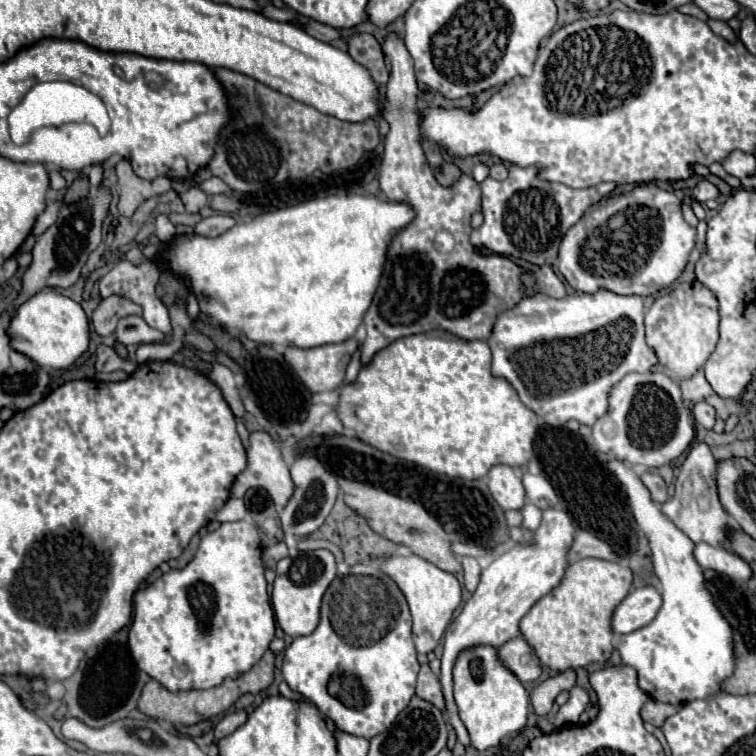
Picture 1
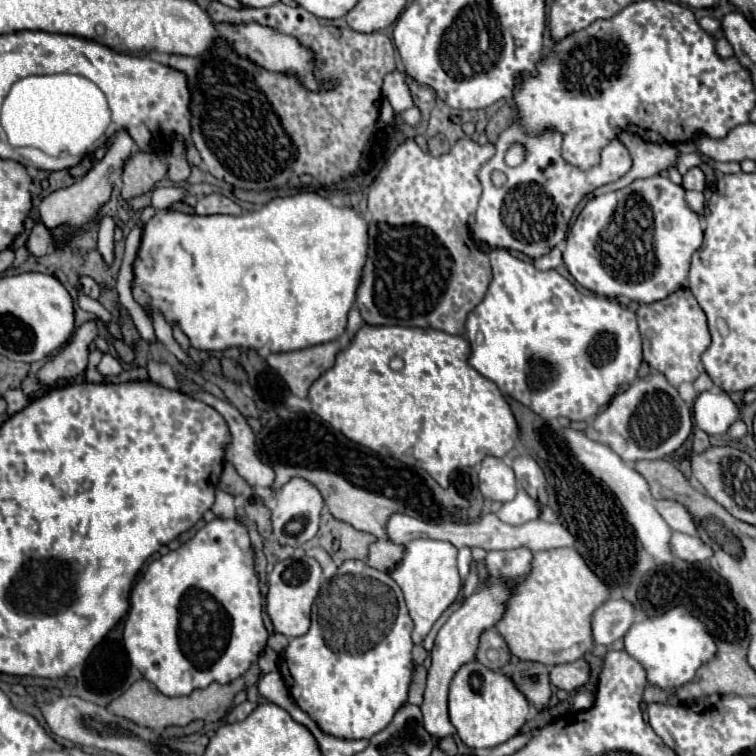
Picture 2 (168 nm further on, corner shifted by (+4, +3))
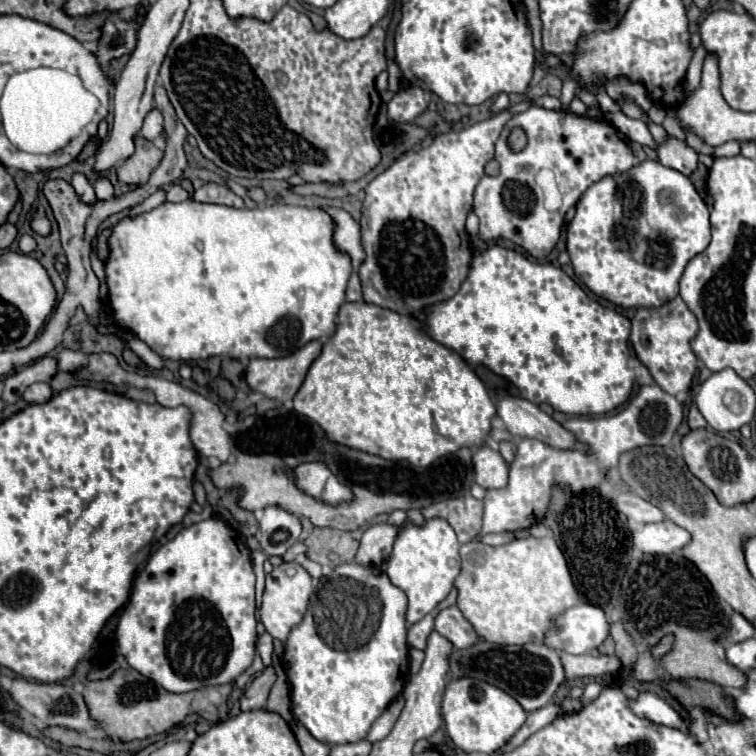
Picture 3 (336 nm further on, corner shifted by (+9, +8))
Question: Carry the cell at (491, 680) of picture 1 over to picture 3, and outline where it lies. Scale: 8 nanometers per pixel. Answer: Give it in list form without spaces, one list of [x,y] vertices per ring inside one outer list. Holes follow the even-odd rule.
[[[470,677],[452,679],[446,685],[442,699],[442,717],[446,723],[446,731],[452,737],[454,745],[466,753],[494,753],[522,727],[526,721],[526,711],[522,711],[520,703],[506,695],[502,689]]]

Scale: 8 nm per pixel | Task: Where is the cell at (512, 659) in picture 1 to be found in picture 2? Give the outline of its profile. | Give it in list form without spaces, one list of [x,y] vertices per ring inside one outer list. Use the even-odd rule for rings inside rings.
[[[495,630],[483,632],[483,636],[479,638],[477,654],[475,654],[477,662],[487,666],[489,670],[497,670],[509,662],[509,656],[511,656],[511,652],[509,652],[505,640]]]

